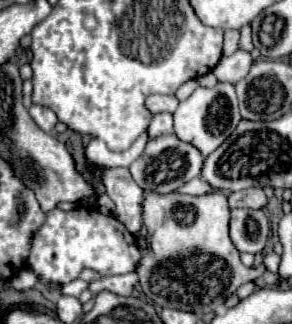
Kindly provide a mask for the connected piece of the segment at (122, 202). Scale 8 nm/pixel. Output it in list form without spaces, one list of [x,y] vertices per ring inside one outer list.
[[[87,169],[93,177],[101,179],[105,193],[117,205],[115,217],[129,229],[129,233],[137,235],[143,227],[141,221],[141,201],[145,201],[145,191],[131,179],[129,169]]]

